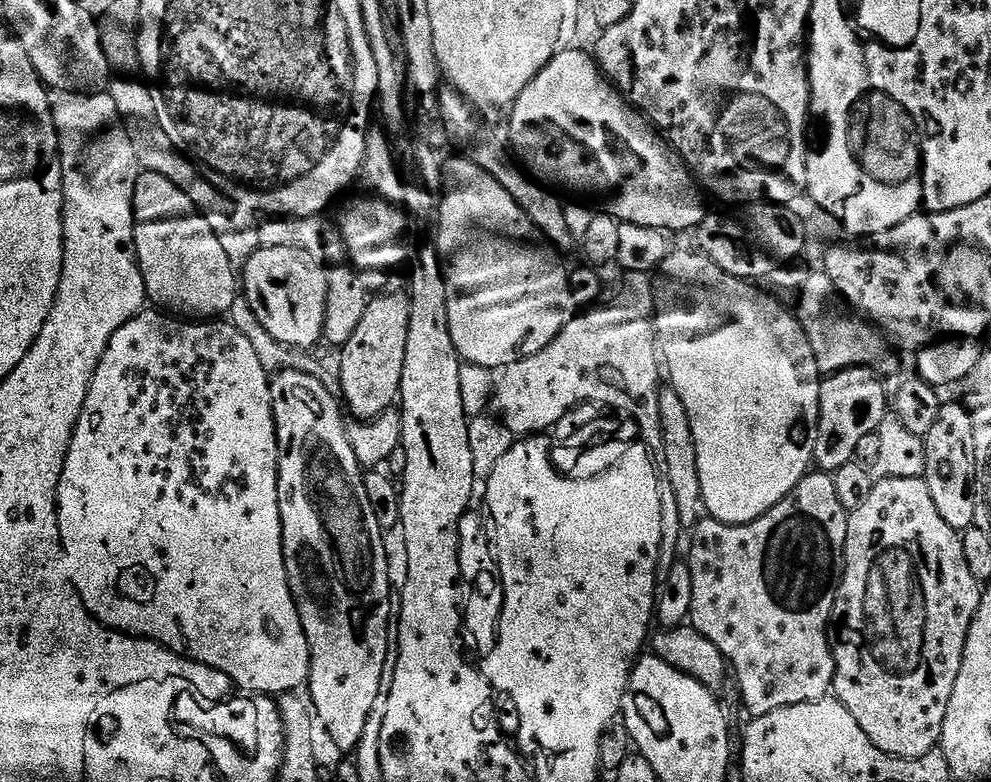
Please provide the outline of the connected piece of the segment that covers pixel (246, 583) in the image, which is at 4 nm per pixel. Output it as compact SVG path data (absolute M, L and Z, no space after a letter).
M142 310L110 338L102 362L88 387L80 421L64 460L56 491L56 517L60 551L68 579L76 587L86 610L101 624L137 638L164 645L181 658L197 660L201 666L226 674L238 688L253 694L292 694L308 683L310 648L300 615L290 594L284 561L282 518L278 506L280 447L276 419L272 413L270 373L258 362L258 350L231 322L185 322L160 310Z

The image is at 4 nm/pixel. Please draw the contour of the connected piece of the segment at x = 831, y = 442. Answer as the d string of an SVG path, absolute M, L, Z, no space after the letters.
M865 366L833 372L821 383L820 420L814 429L812 445L812 459L819 471L834 474L842 465L853 463L856 447L886 419L890 396L887 391L884 393L883 382L871 367Z

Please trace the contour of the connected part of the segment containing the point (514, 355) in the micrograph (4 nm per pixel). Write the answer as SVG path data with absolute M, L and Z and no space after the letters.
M471 159L456 160L446 168L446 187L443 189L440 200L440 225L436 228L434 243L436 252L440 255L440 266L444 270L444 286L448 299L448 321L450 322L450 338L456 347L456 353L460 355L465 365L474 368L487 368L489 370L503 370L511 364L517 364L519 360L527 356L538 354L560 332L566 319L565 313L559 312L560 303L566 300L566 269L560 265L561 257L543 239L538 238L538 231L531 219L518 206L514 200L491 176L490 173L479 167Z

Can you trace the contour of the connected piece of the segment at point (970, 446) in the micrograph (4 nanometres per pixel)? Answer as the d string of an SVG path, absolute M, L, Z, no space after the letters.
M941 403L940 420L930 426L927 436L923 437L925 448L925 470L922 479L928 484L930 498L934 498L934 506L938 506L938 514L958 533L965 528L973 527L975 522L975 498L973 496L973 480L975 478L975 432L972 429L971 413L960 404Z

